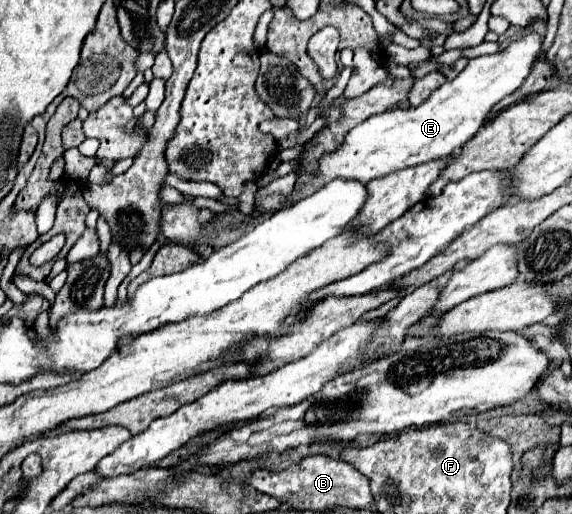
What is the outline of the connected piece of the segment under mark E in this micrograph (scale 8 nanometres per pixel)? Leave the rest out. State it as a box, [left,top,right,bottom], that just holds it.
[251,32,541,218]

